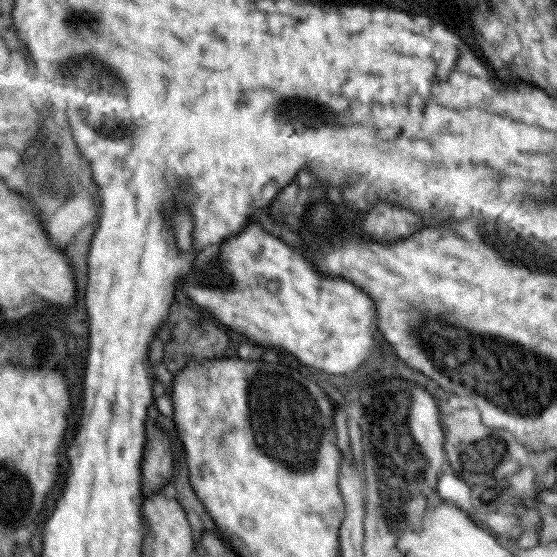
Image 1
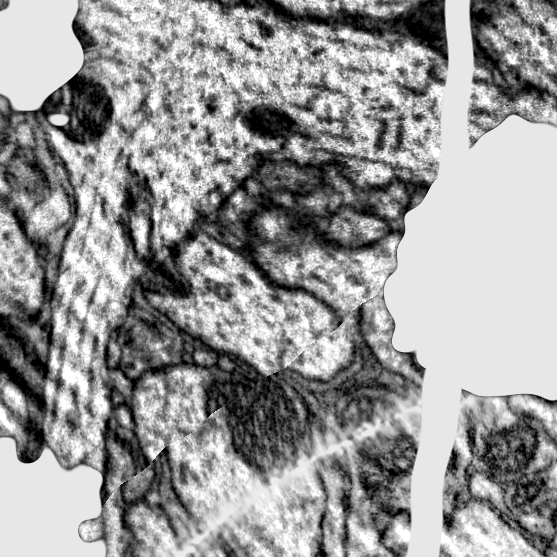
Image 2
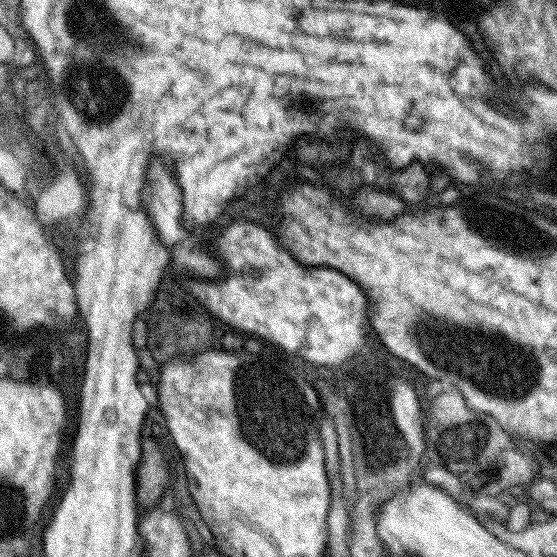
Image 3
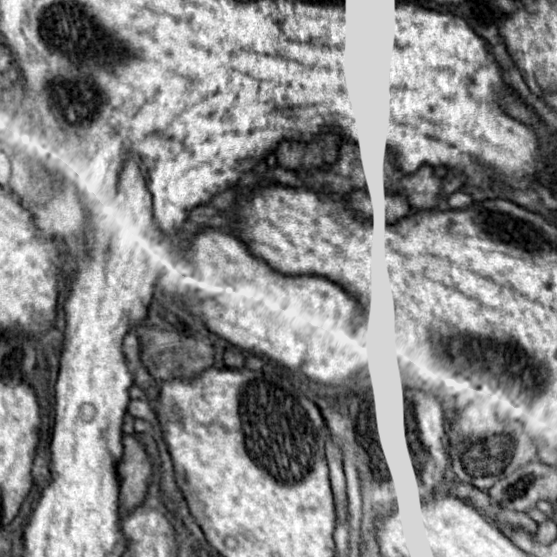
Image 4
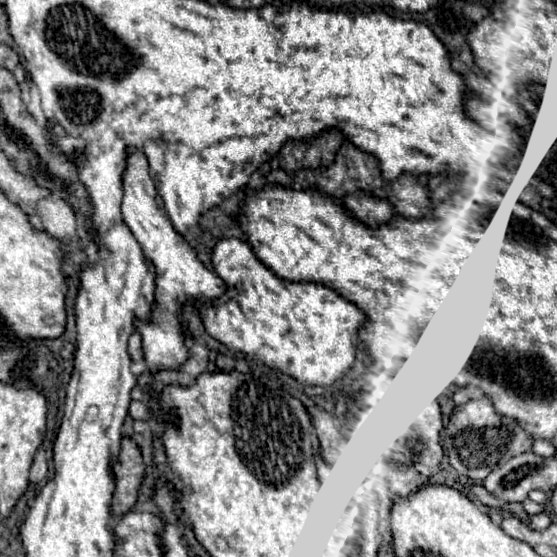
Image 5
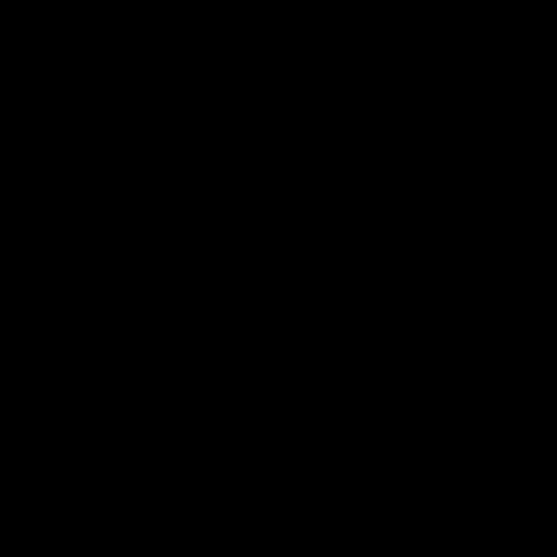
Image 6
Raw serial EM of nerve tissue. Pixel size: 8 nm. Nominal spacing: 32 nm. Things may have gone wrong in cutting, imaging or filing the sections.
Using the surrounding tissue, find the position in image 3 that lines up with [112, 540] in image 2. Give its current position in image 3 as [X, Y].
[126, 542]

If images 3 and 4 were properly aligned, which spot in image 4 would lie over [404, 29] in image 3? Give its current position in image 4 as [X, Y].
[426, 33]

